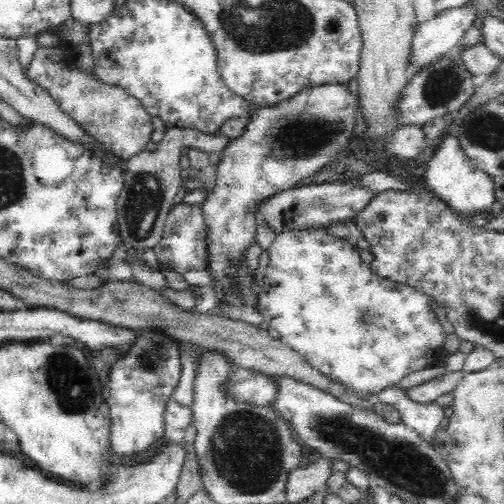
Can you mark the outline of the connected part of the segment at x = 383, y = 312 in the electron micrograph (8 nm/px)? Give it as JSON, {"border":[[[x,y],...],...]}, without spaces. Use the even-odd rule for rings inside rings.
{"border":[[[312,225],[307,229],[298,230],[284,230],[277,234],[276,238],[270,242],[270,246],[266,248],[266,254],[268,254],[268,265],[264,268],[264,283],[261,287],[258,287],[260,295],[259,310],[262,315],[263,326],[267,328],[274,328],[280,334],[279,339],[286,345],[292,352],[295,352],[297,356],[302,358],[308,366],[314,368],[322,375],[329,377],[336,383],[346,385],[352,390],[358,391],[382,391],[386,388],[394,387],[398,384],[404,376],[412,374],[412,372],[418,372],[418,370],[424,370],[424,368],[432,367],[434,362],[434,356],[436,356],[435,348],[442,348],[444,346],[444,338],[446,338],[446,332],[440,324],[440,320],[436,318],[436,314],[433,311],[429,297],[422,290],[416,287],[396,281],[380,275],[378,271],[372,269],[372,265],[362,260],[360,256],[360,248],[358,248],[355,239],[347,240],[338,234],[333,234],[330,228],[326,225]]]}

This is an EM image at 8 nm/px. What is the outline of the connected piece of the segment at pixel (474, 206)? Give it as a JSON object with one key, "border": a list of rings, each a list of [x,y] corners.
{"border":[[[450,136],[442,142],[438,152],[427,162],[424,174],[424,185],[431,194],[438,198],[458,219],[472,220],[473,217],[492,217],[491,211],[496,202],[495,185],[488,174],[474,170],[471,162],[461,152],[455,136]]]}

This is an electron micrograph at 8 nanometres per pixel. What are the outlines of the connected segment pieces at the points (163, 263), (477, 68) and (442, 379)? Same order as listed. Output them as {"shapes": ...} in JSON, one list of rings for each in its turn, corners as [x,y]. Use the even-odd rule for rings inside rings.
{"shapes":[[[[175,204],[166,221],[164,239],[153,249],[159,262],[159,270],[172,270],[176,274],[186,275],[190,270],[209,272],[209,227],[201,206]]],[[[483,42],[465,48],[462,52],[462,60],[471,75],[472,91],[474,88],[480,88],[502,66],[503,61],[494,56]]],[[[463,369],[454,372],[446,372],[425,383],[412,386],[404,390],[404,394],[414,402],[434,402],[438,396],[450,392],[465,376]]]]}

